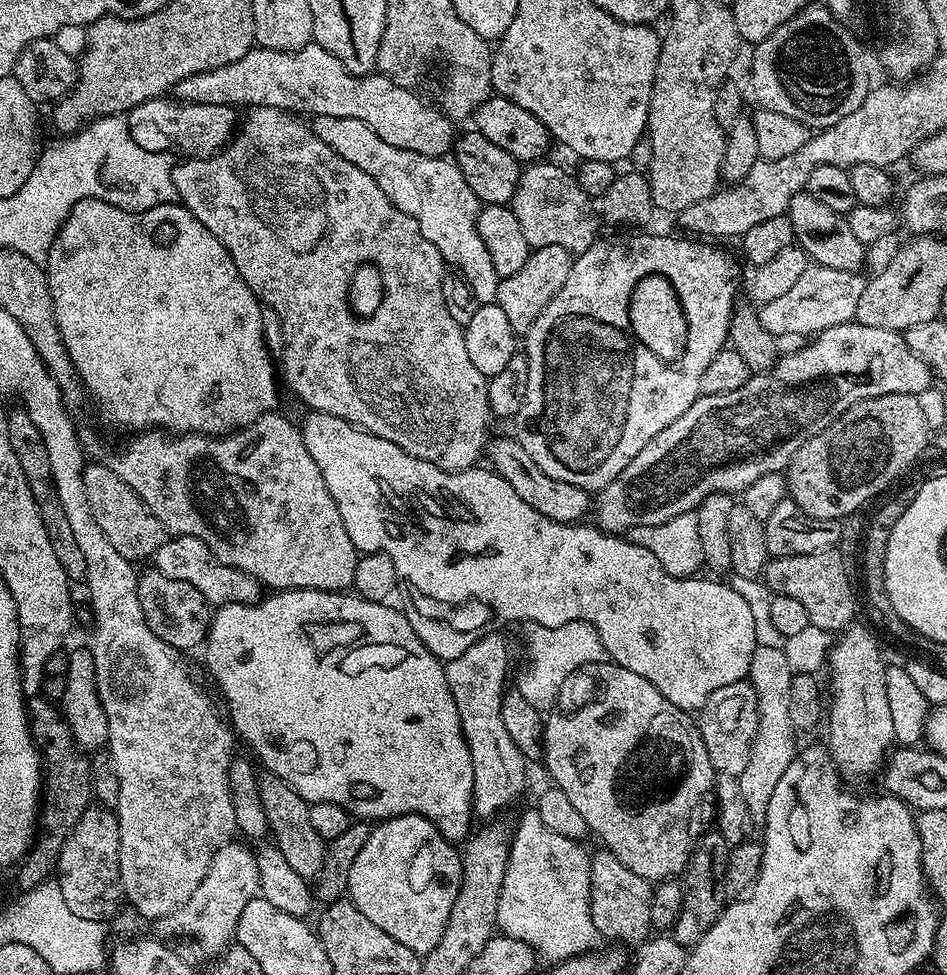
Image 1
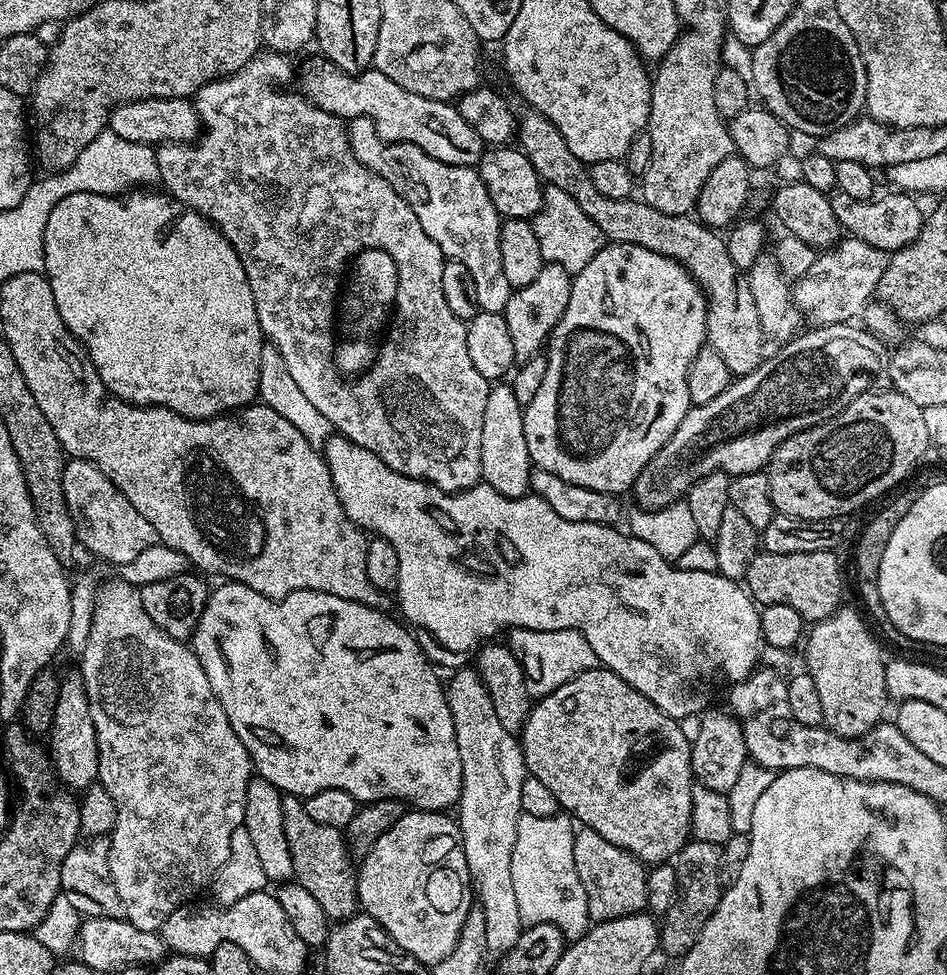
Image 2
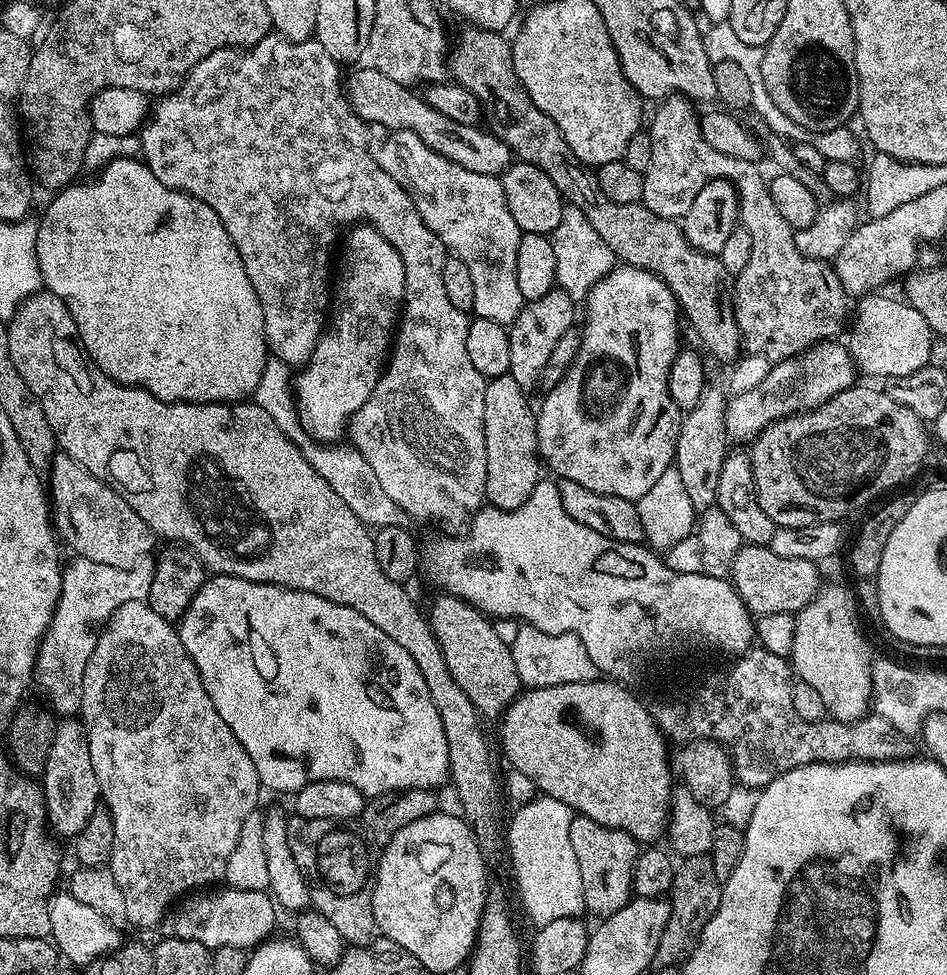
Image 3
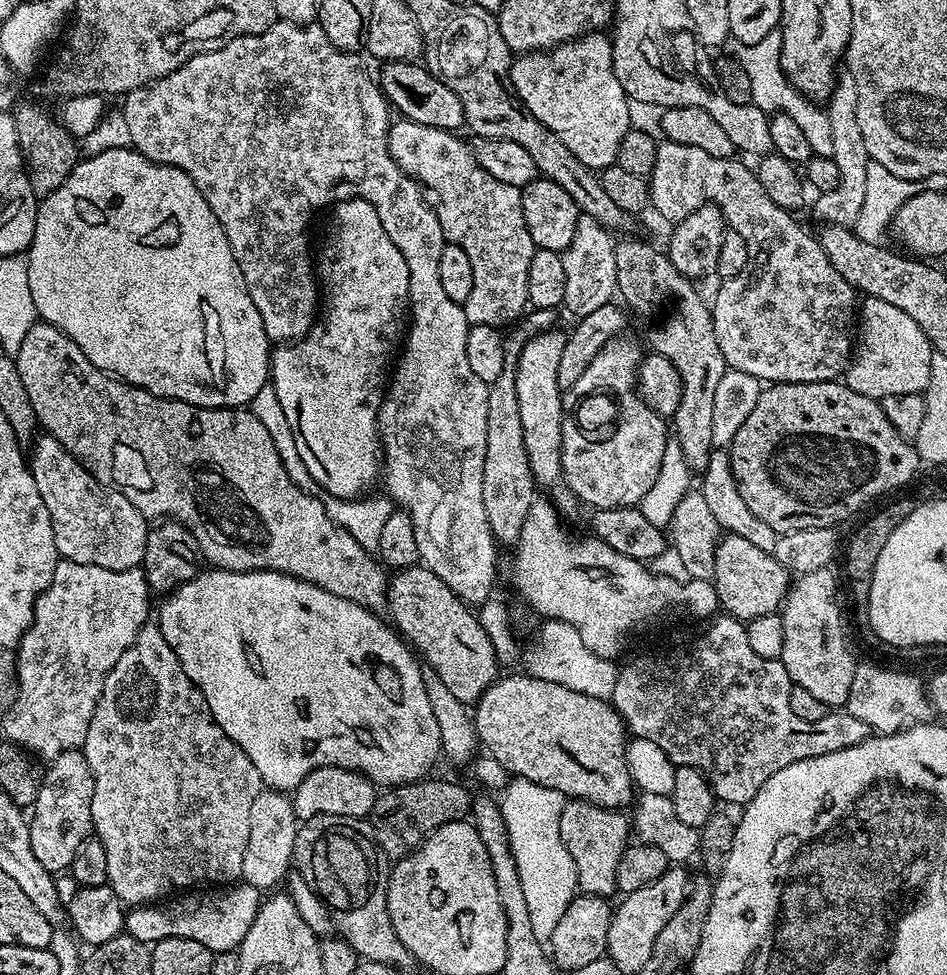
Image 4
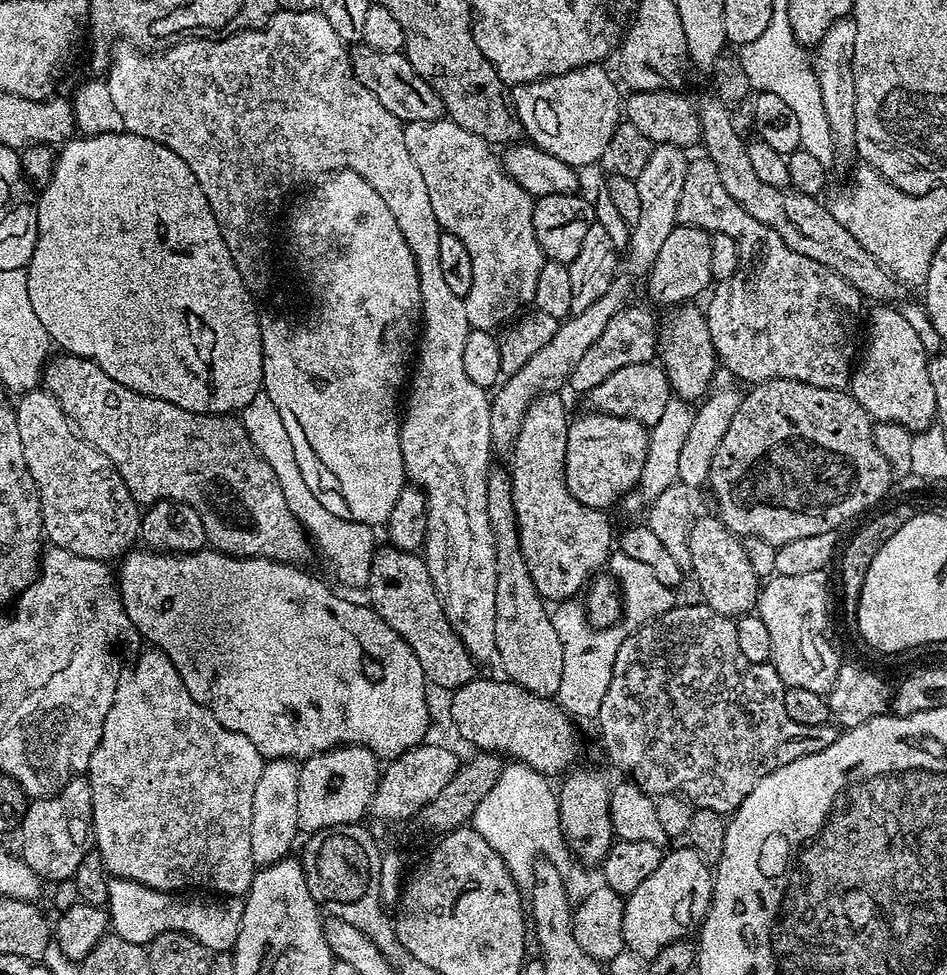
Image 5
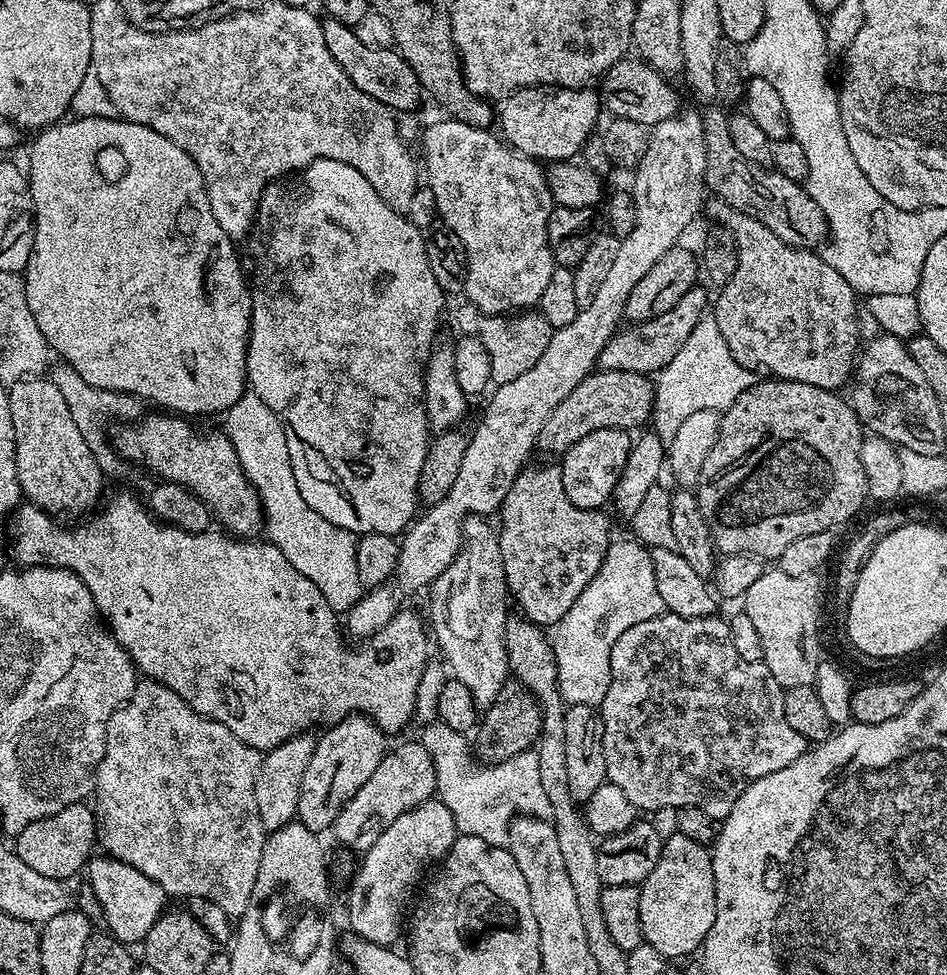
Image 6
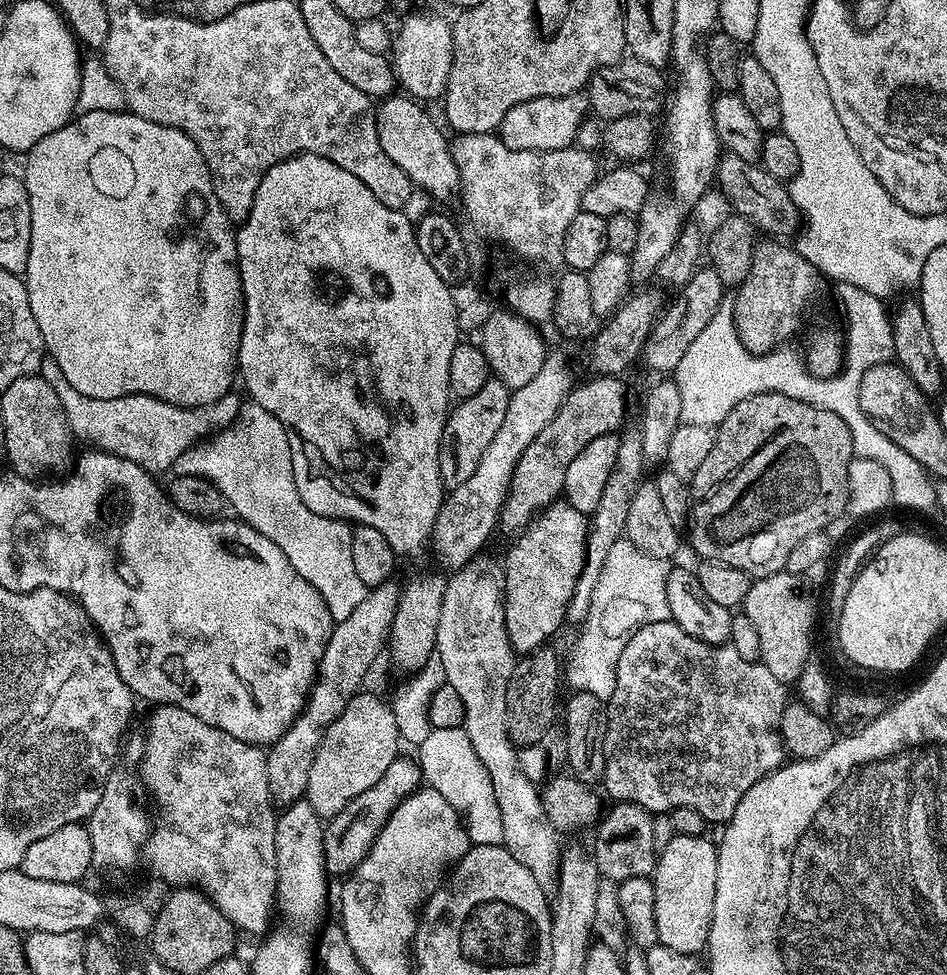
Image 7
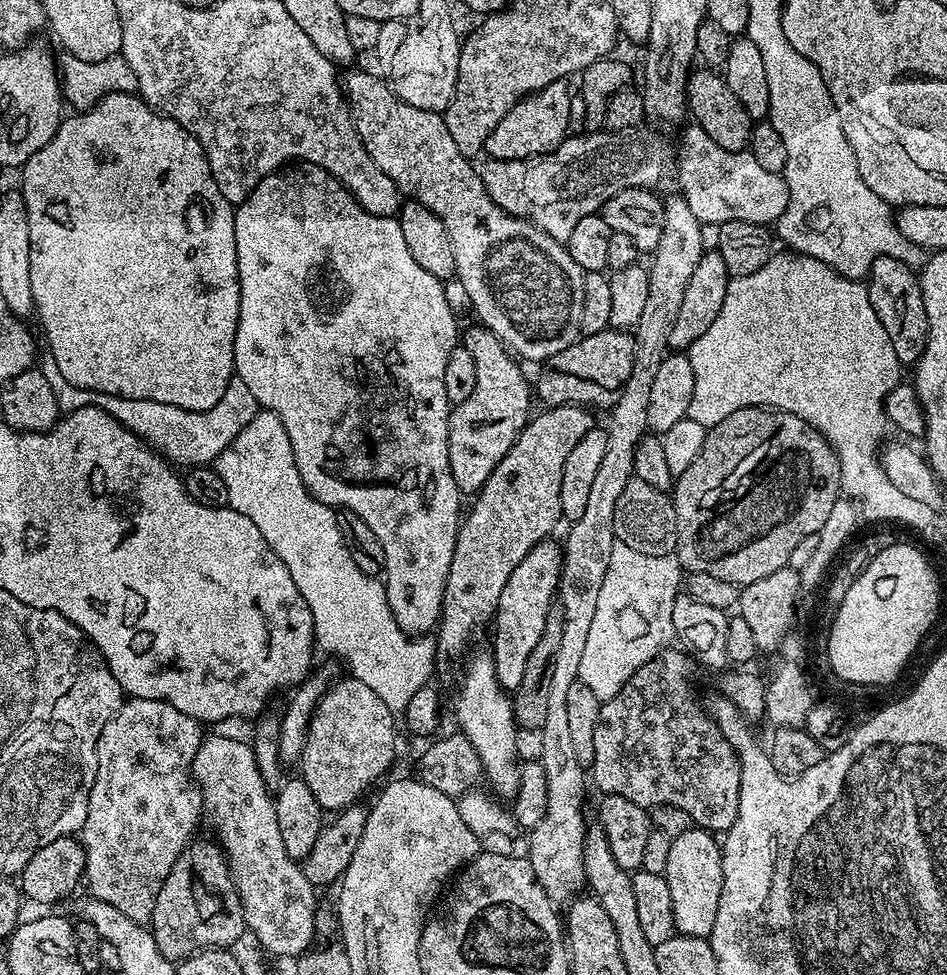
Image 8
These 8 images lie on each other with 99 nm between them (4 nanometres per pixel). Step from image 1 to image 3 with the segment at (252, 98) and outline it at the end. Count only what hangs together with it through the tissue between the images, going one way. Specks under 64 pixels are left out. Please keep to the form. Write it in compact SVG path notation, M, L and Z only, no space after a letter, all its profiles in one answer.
M371 66L360 67L355 69L357 72L352 77L347 77L346 95L352 109L369 125L381 124L390 129L410 130L410 134L418 134L430 150L442 154L442 158L450 158L450 162L458 162L458 166L466 166L466 170L474 170L474 174L499 176L513 163L514 157L506 142L492 132L475 124L454 122L454 118L438 114L438 110L429 106L421 95L416 93L415 96L411 87L394 82L394 78L386 78L386 74Z

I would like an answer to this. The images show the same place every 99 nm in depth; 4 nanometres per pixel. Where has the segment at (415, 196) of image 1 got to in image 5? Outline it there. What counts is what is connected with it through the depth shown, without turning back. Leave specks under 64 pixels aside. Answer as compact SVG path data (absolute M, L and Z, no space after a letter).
M445 118L404 124L404 137L406 150L410 150L410 158L414 158L426 182L426 190L430 190L434 218L438 218L443 231L454 234L454 238L462 241L462 246L466 246L470 254L474 283L470 285L470 294L463 297L469 329L492 332L507 325L533 303L534 290L538 290L538 274L542 274L546 259L534 234L534 197L517 180L508 176L501 157L492 153L495 152L493 145L478 138L478 134L470 134L470 130L462 130L462 126L453 120Z

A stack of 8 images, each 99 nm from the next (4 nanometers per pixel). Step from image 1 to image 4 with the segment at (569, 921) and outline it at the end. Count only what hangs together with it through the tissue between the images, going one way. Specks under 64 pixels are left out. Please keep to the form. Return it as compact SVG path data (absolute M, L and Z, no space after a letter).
M512 778L498 803L508 831L508 840L512 843L514 862L518 866L518 878L522 882L522 895L526 898L526 910L530 912L534 938L541 942L551 941L554 926L562 922L566 906L570 906L572 899L578 895L574 858L570 858L570 850L566 850L558 830L566 798L558 790L538 786L538 782Z

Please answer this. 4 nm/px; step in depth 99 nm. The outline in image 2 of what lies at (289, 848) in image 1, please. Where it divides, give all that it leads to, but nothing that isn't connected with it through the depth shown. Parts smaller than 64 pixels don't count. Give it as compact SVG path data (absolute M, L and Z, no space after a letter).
M285 795L282 802L282 822L286 830L286 843L290 845L290 858L294 862L294 880L316 899L329 921L339 922L357 915L356 872L345 833L334 826L321 826L306 814L304 800Z

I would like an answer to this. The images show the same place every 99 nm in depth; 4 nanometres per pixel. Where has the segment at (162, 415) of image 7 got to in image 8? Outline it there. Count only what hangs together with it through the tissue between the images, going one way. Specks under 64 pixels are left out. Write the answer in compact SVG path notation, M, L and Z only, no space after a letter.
M50 354L39 357L38 371L42 378L46 378L46 382L50 382L50 390L54 390L54 398L59 402L61 409L106 410L106 414L113 416L123 428L130 429L135 436L148 441L165 460L176 466L184 464L185 469L208 466L215 462L222 450L226 450L226 446L230 446L230 442L238 438L242 426L246 426L246 422L250 422L250 418L254 418L258 411L254 394L250 394L246 382L239 378L231 380L226 386L226 394L222 394L222 398L214 406L210 406L210 410L191 412L178 406L166 406L166 402L150 402L146 398L122 398L74 386L66 382L66 378L62 378L62 370L58 370L58 362L54 362Z

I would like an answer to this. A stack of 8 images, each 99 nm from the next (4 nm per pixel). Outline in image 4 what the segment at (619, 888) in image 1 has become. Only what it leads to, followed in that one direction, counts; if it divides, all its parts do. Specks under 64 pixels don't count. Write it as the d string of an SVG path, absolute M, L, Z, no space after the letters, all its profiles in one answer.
M569 799L562 810L562 822L558 822L558 830L566 850L570 850L570 858L574 858L579 891L585 896L611 897L616 892L618 862L622 862L622 854L630 843L629 817L615 808Z

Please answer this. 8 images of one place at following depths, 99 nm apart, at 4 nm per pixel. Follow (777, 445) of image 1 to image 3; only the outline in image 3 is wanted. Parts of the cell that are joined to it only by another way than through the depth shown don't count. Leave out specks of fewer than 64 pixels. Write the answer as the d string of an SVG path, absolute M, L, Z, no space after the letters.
M825 342L808 348L789 360L777 360L763 373L761 381L753 389L737 392L727 401L724 409L724 427L727 435L736 440L751 442L759 432L783 416L795 412L808 412L826 403L834 394L853 387L857 383L858 369L847 347L840 342Z

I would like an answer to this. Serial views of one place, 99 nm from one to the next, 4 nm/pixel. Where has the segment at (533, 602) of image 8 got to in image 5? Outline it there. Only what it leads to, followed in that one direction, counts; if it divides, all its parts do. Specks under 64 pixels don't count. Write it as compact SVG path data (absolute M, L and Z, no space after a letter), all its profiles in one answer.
M552 390L545 391L526 410L516 442L510 449L510 475L520 545L526 558L526 566L530 570L530 578L534 578L534 586L544 601L568 602L584 583L585 587L603 569L600 568L603 564L605 567L609 563L614 551L614 532L612 536L612 524L608 521L607 511L578 502L578 498L574 498L574 494L570 494L566 486L566 442L570 415L568 416L563 398L555 396L556 394Z

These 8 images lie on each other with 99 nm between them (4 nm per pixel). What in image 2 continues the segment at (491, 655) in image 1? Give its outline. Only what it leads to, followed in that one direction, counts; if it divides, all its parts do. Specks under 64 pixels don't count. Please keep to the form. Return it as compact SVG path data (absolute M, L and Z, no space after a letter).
M465 666L451 673L452 681L447 681L446 691L448 693L448 705L450 706L450 714L454 718L454 738L458 742L458 754L462 758L462 790L460 791L460 803L458 805L458 823L460 825L460 839L464 845L464 853L466 854L466 866L472 875L472 883L474 885L474 896L478 901L478 911L486 918L486 946L488 952L494 954L503 954L510 950L510 946L514 946L514 942L518 942L522 931L522 921L520 919L520 911L518 910L518 900L514 898L514 882L510 878L510 858L514 858L514 842L518 834L518 818L523 813L522 808L522 784L526 777L526 769L524 766L524 755L520 749L519 739L510 731L504 729L501 720L498 718L497 712L494 711L494 702L490 702L490 694L486 690L486 686L482 682L479 672L475 667Z

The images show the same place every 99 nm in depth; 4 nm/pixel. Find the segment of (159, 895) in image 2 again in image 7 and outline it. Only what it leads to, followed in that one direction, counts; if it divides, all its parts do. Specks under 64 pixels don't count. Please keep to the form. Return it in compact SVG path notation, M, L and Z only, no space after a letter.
M161 704L151 710L140 776L160 807L160 828L151 829L146 860L152 863L157 872L153 873L165 885L195 886L203 890L241 933L267 933L276 895L274 830L278 812L266 782L265 749L242 742L173 704Z

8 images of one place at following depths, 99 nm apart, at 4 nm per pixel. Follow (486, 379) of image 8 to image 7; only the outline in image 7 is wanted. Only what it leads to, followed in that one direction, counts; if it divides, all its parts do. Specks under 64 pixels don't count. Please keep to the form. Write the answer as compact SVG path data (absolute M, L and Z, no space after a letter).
M489 378L482 386L482 390L478 390L478 394L459 401L449 411L448 420L442 430L442 438L438 442L438 470L445 485L455 486L470 478L474 466L478 466L486 446L490 444L490 438L494 438L498 426L502 424L509 395L509 385L503 379Z

